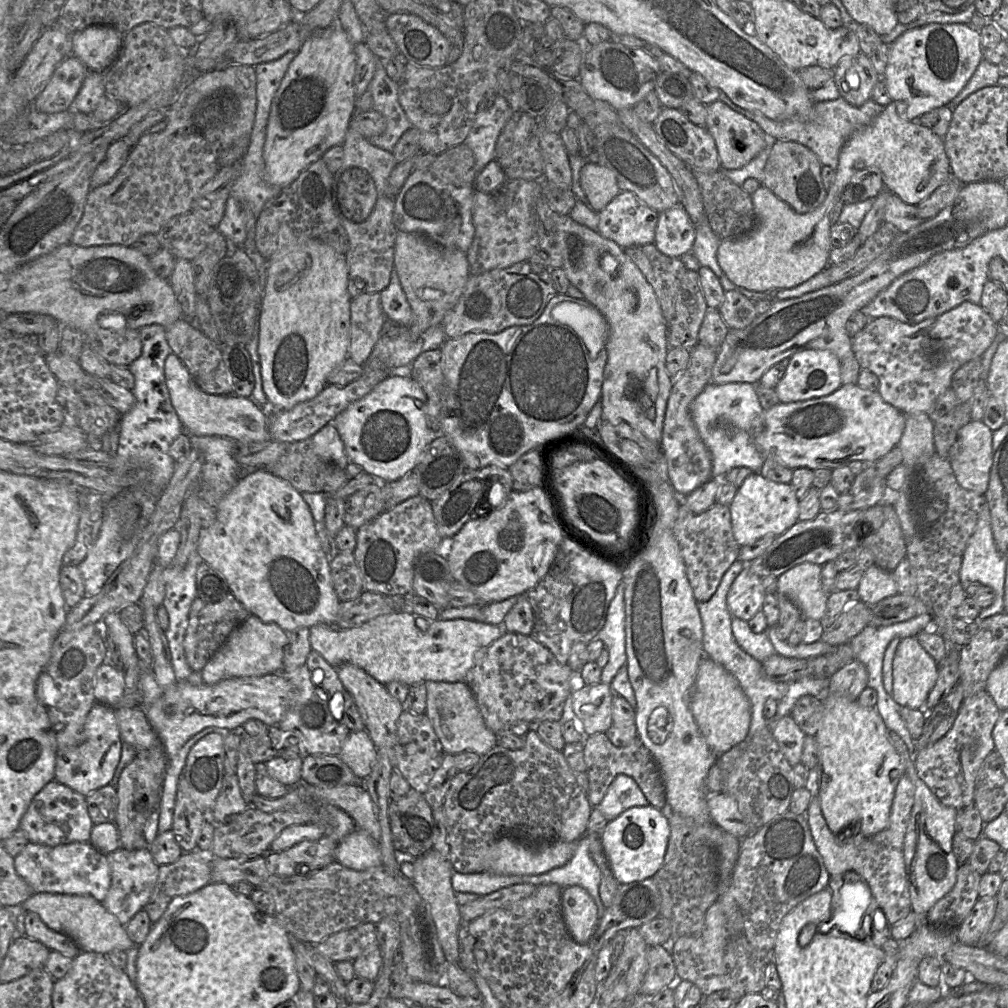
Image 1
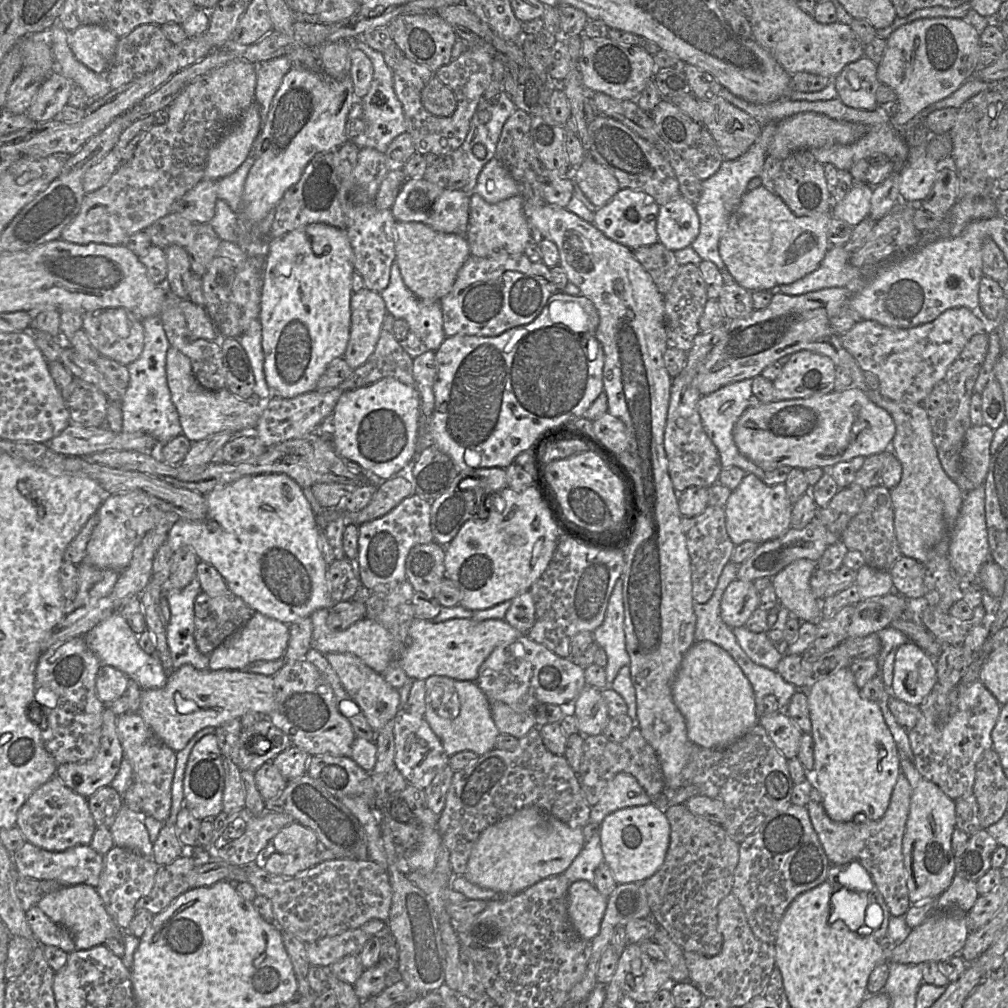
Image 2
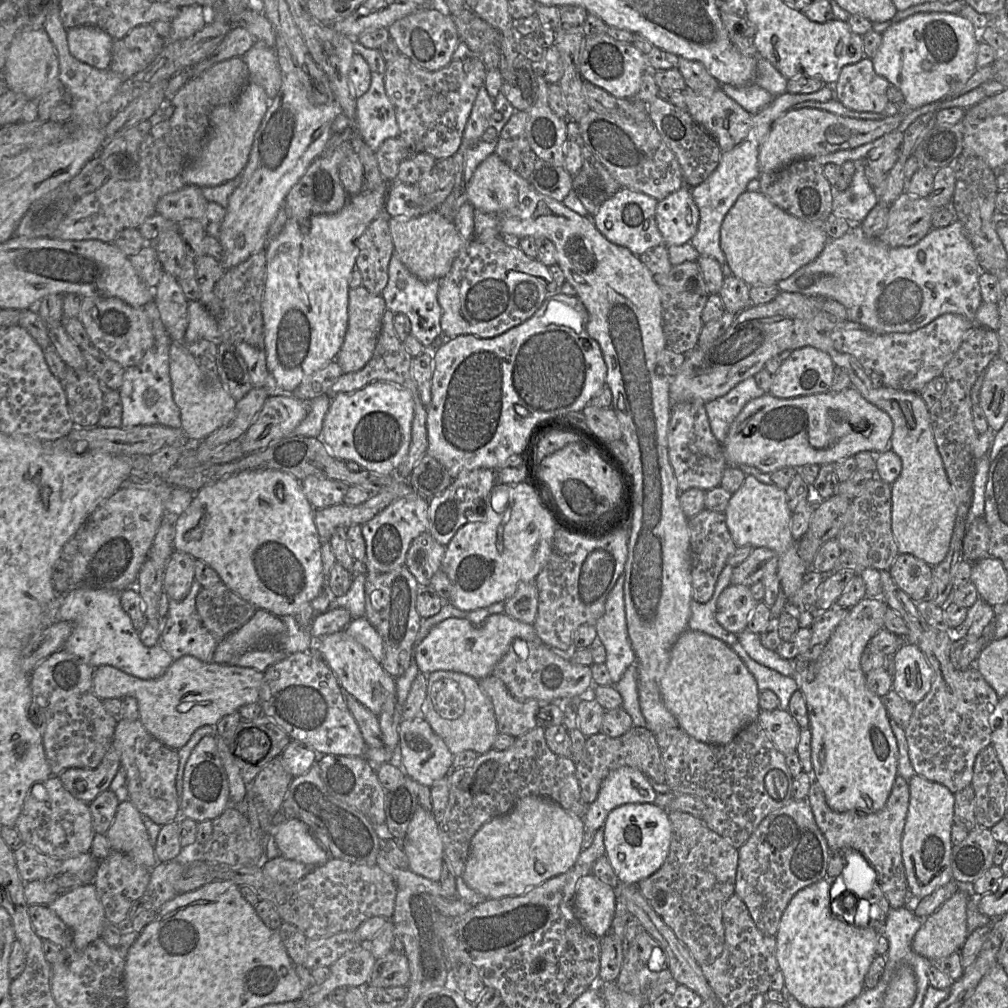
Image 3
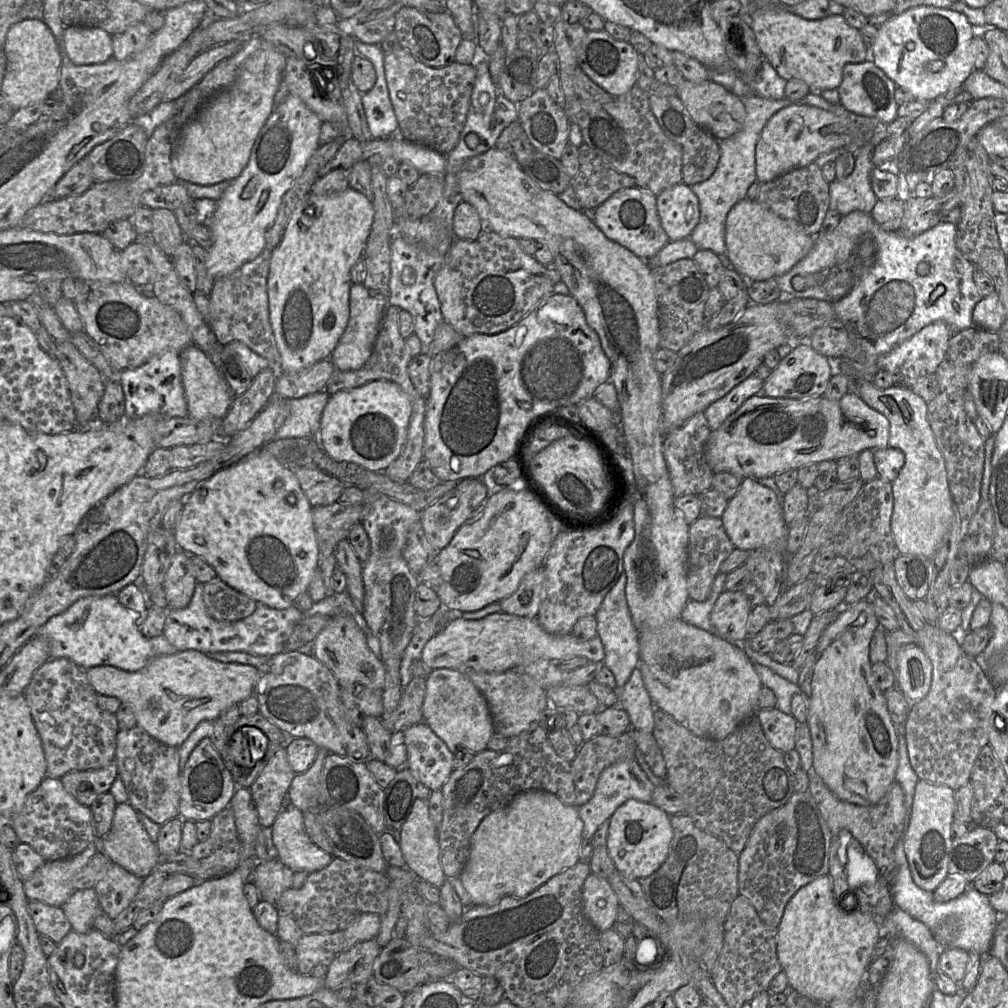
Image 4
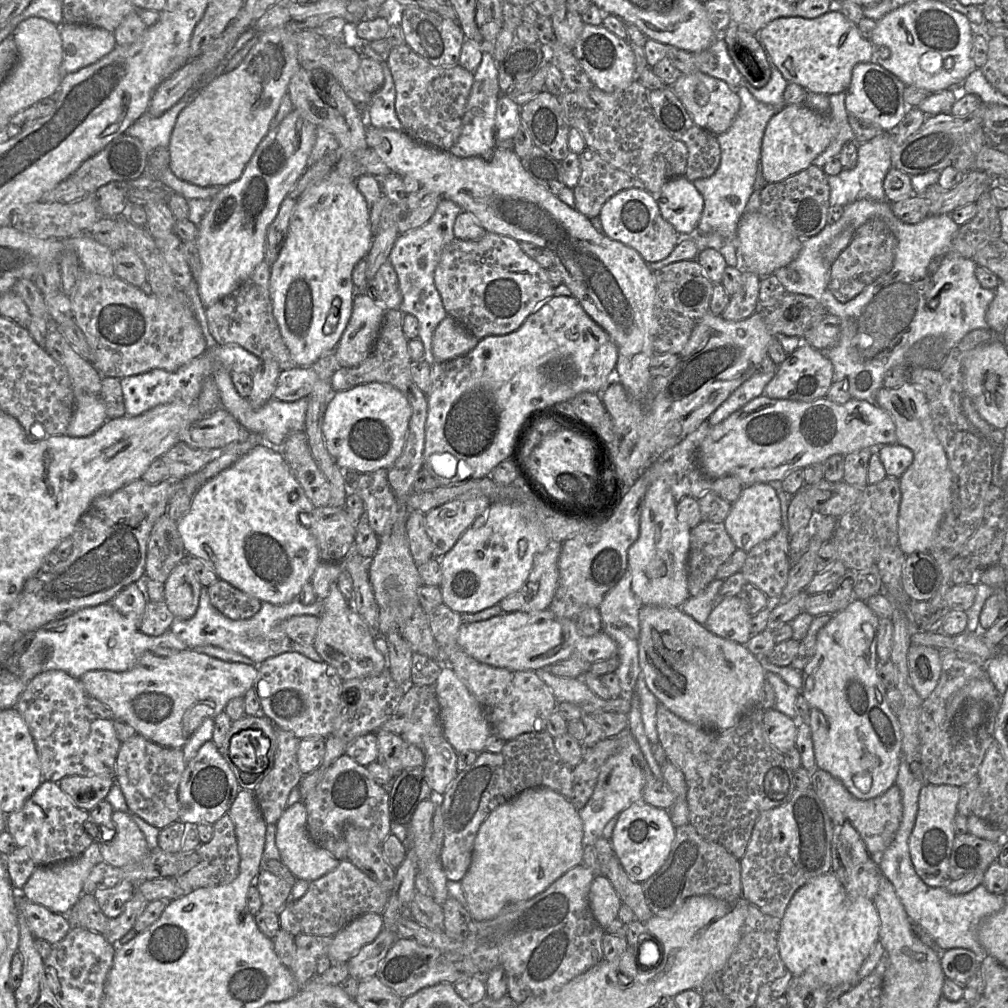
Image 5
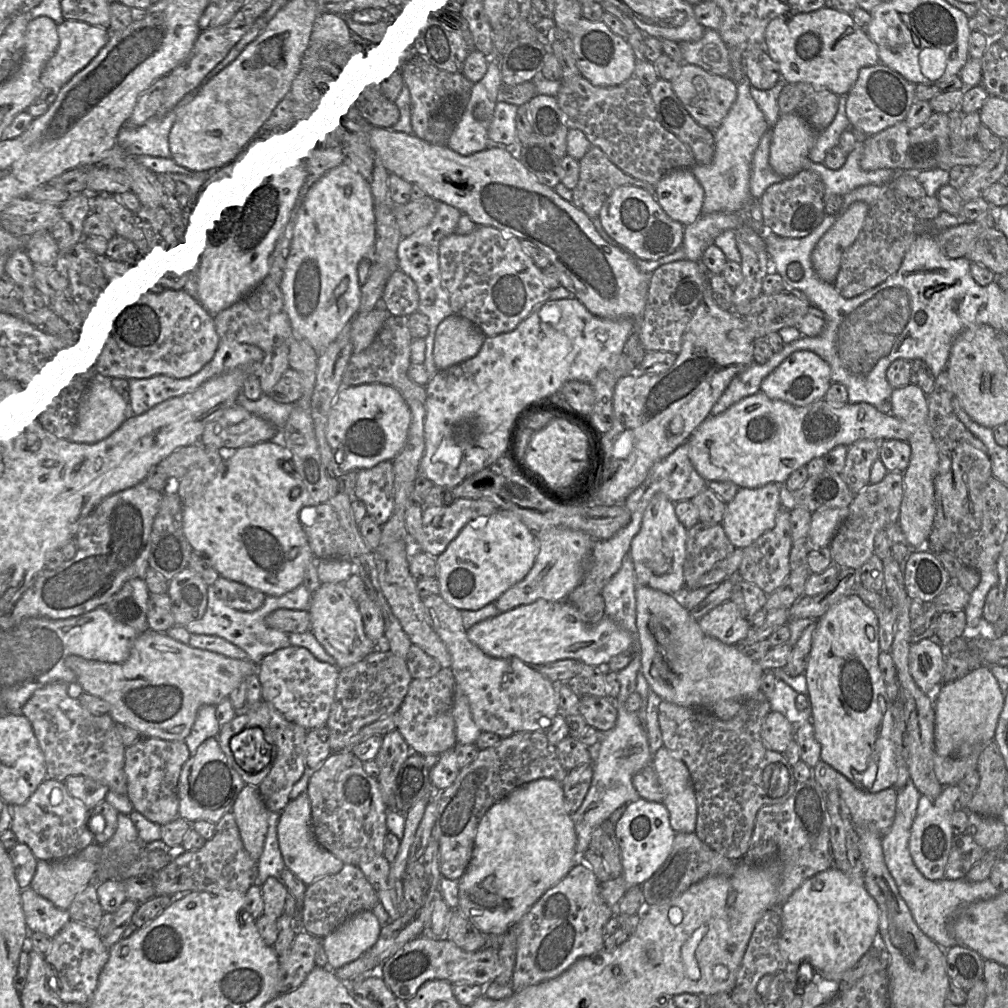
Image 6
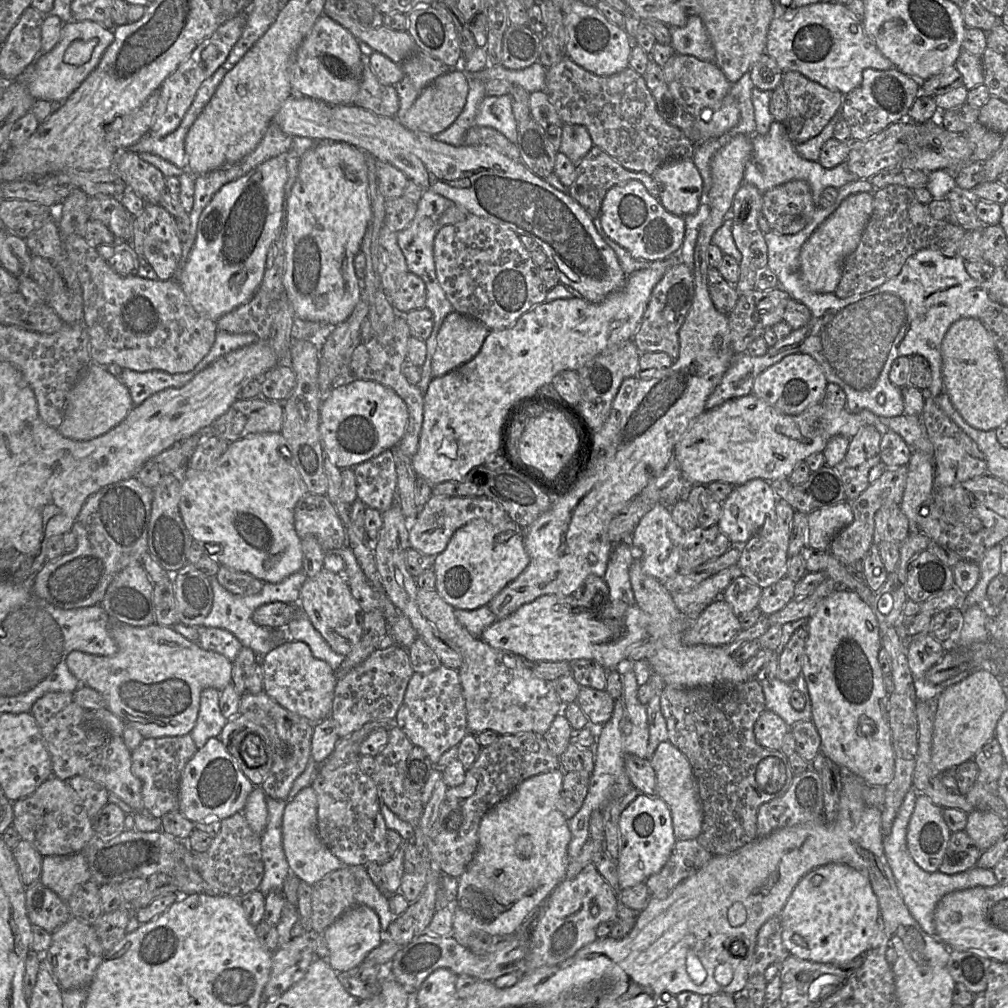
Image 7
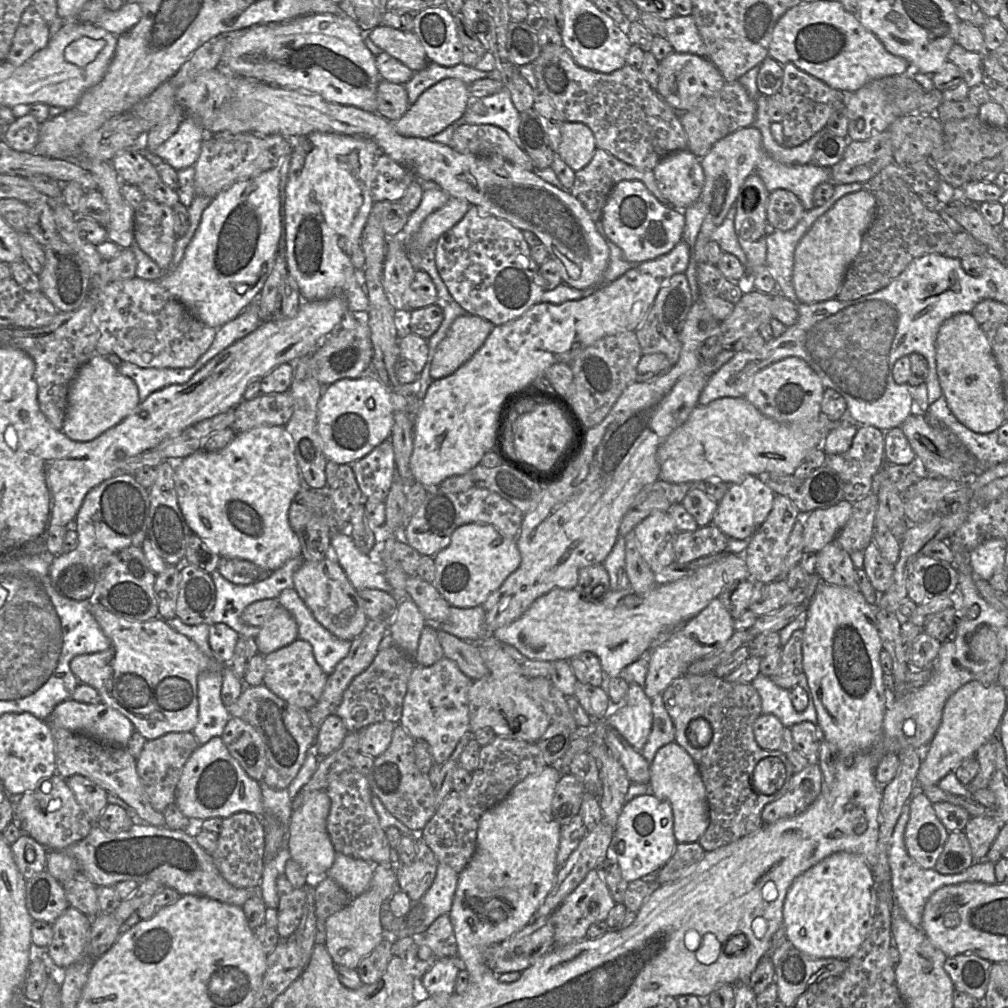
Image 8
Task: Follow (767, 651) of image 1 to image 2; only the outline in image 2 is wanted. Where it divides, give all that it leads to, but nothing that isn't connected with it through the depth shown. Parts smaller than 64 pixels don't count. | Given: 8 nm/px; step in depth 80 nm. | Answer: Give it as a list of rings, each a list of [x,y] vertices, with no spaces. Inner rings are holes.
[[[745,626],[733,628],[732,632],[753,662],[776,671],[778,663],[784,656],[784,650],[772,643],[765,632],[754,633]]]

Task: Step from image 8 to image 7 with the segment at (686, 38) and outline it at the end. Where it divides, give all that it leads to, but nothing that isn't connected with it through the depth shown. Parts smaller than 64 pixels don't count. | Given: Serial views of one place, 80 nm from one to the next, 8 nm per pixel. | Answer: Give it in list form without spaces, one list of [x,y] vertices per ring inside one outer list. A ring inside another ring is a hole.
[[[689,16],[683,27],[670,26],[669,32],[676,54],[694,56],[704,62],[715,61],[714,46],[699,16]]]

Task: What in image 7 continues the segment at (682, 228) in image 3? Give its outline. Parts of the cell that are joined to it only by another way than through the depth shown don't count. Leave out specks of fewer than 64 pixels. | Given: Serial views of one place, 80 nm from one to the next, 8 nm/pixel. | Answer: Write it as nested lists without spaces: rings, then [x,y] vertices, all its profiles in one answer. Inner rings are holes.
[[[671,159],[661,164],[652,174],[658,190],[658,200],[670,213],[684,217],[696,212],[703,202],[703,182],[692,159]]]

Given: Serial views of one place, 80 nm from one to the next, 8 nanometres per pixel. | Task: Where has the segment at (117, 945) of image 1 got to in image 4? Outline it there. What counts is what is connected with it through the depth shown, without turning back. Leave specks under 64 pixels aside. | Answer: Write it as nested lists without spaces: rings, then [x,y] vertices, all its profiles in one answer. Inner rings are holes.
[[[94,888],[75,890],[61,908],[69,920],[72,930],[81,934],[95,929],[94,919],[101,911]]]

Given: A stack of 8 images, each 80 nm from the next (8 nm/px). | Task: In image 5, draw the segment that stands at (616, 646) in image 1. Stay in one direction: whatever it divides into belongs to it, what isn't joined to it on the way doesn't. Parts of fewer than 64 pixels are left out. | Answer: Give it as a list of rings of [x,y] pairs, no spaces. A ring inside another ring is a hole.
[[[627,569],[618,583],[606,593],[598,607],[602,621],[602,631],[617,644],[619,666],[614,673],[619,679],[621,695],[633,693],[637,678],[641,674],[639,665],[639,609],[642,605],[631,589],[631,580],[632,574]]]

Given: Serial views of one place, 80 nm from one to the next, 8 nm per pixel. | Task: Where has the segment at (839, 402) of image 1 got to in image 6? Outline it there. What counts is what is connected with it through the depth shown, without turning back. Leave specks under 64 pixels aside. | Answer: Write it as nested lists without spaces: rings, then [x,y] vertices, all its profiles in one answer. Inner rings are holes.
[[[758,392],[732,405],[718,416],[709,416],[687,442],[691,463],[706,482],[731,482],[740,489],[757,488],[769,483],[784,484],[795,470],[806,466],[814,458],[824,457],[838,445],[850,446],[860,439],[907,441],[907,438],[907,430],[895,416],[882,413],[869,403],[833,405],[821,399],[807,406],[797,407],[784,401],[772,400]]]

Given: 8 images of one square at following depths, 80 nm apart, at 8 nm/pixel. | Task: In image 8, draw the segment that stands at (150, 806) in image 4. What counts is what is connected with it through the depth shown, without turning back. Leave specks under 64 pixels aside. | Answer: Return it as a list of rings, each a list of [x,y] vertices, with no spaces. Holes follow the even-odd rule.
[[[192,731],[170,732],[145,742],[136,758],[136,769],[154,810],[163,812],[169,804],[175,802],[176,787],[184,764],[199,746]]]

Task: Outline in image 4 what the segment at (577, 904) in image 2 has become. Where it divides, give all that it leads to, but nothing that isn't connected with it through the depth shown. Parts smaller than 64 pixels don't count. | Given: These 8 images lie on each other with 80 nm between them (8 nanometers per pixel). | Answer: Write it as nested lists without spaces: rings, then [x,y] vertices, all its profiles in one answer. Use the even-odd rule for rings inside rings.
[[[590,874],[582,889],[583,912],[599,932],[612,929],[619,902],[608,880]]]

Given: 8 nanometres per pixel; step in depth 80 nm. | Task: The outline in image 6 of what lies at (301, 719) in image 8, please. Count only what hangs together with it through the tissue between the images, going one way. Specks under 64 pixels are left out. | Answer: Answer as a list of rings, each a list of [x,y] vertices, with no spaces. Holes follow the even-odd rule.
[[[246,696],[246,706],[243,711],[247,712],[248,714],[255,714],[257,716],[258,725],[261,725],[264,728],[271,728],[272,730],[272,737],[274,738],[277,745],[277,757],[271,771],[261,782],[261,784],[258,787],[258,790],[269,811],[282,812],[290,802],[289,796],[294,785],[301,779],[303,774],[308,769],[306,763],[306,756],[307,756],[306,737],[308,730],[286,719],[281,712],[279,712],[270,703],[264,700],[260,700],[251,705],[247,705],[247,696]]]

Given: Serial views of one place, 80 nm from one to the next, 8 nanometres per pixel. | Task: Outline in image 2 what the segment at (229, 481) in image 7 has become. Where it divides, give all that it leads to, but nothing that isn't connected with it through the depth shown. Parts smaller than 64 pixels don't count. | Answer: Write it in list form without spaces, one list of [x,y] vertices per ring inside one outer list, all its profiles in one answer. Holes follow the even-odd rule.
[[[283,473],[246,475],[228,485],[212,490],[204,497],[208,506],[207,516],[204,520],[187,521],[178,519],[170,527],[165,542],[169,545],[173,553],[182,546],[192,547],[199,561],[212,565],[223,577],[228,589],[237,597],[241,598],[250,608],[255,612],[288,625],[302,618],[310,617],[312,613],[318,609],[330,609],[335,604],[331,597],[327,581],[329,565],[325,562],[319,548],[319,526],[316,523],[315,514],[313,513],[311,505],[303,494],[303,488],[301,488],[296,481]]]

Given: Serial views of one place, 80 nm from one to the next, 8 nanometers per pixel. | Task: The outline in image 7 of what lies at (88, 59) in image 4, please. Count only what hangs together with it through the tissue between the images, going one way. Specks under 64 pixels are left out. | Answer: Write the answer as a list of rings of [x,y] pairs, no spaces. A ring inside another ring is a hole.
[[[84,20],[65,22],[61,38],[48,53],[39,54],[27,67],[25,82],[35,100],[63,103],[98,66],[104,52],[114,40],[113,29],[102,24]]]

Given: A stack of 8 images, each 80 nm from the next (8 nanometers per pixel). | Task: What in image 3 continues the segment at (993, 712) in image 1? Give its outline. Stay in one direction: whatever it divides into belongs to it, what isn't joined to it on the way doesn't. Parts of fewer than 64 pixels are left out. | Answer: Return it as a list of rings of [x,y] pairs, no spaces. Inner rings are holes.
[[[878,570],[881,577],[881,598],[891,609],[900,615],[907,627],[907,643],[917,646],[933,668],[934,675],[929,693],[918,703],[914,704],[913,714],[905,728],[908,752],[911,764],[916,774],[929,781],[946,786],[953,794],[970,785],[973,769],[978,753],[991,745],[993,729],[990,725],[990,715],[999,704],[999,697],[976,668],[975,663],[966,670],[956,669],[950,660],[950,648],[953,640],[948,632],[940,631],[930,626],[920,615],[916,603],[893,580],[889,570]]]

